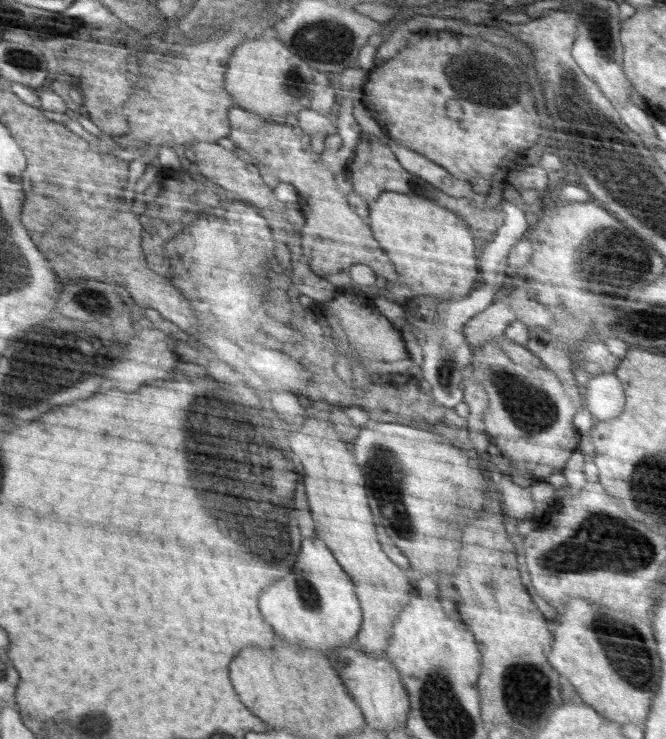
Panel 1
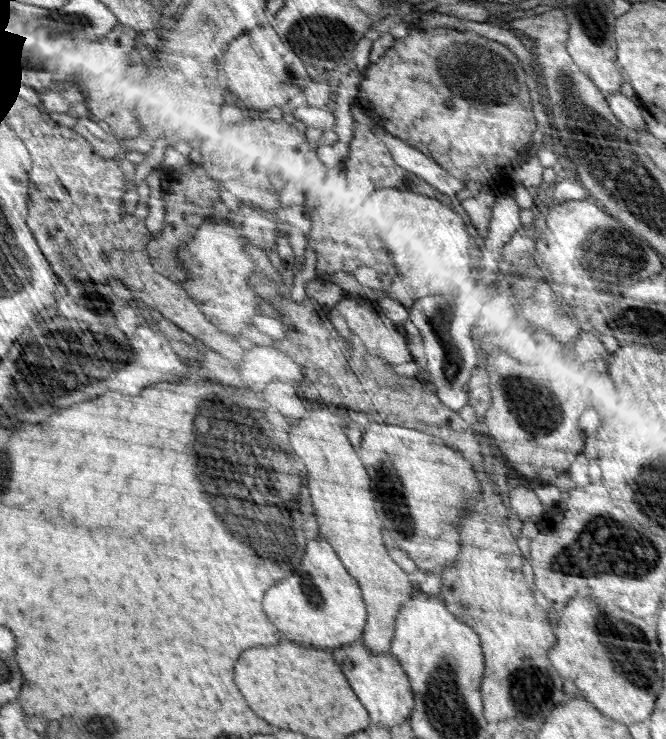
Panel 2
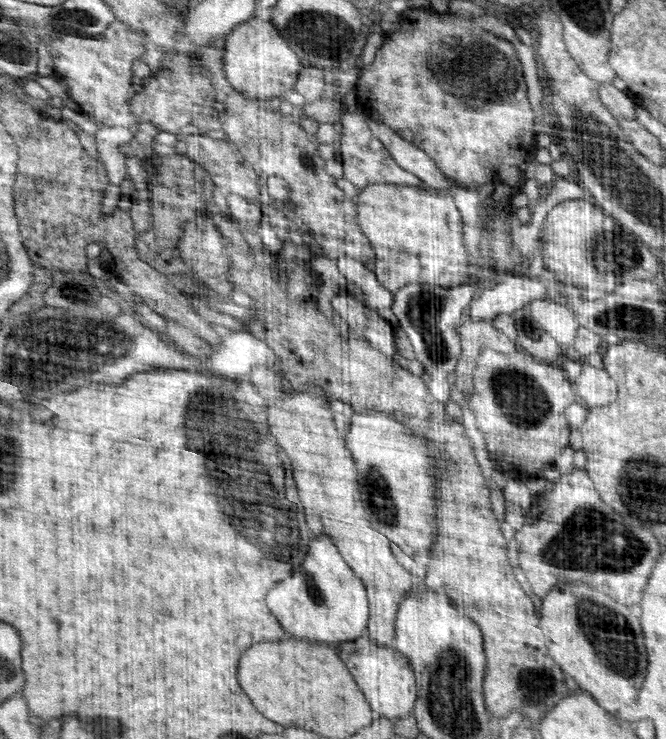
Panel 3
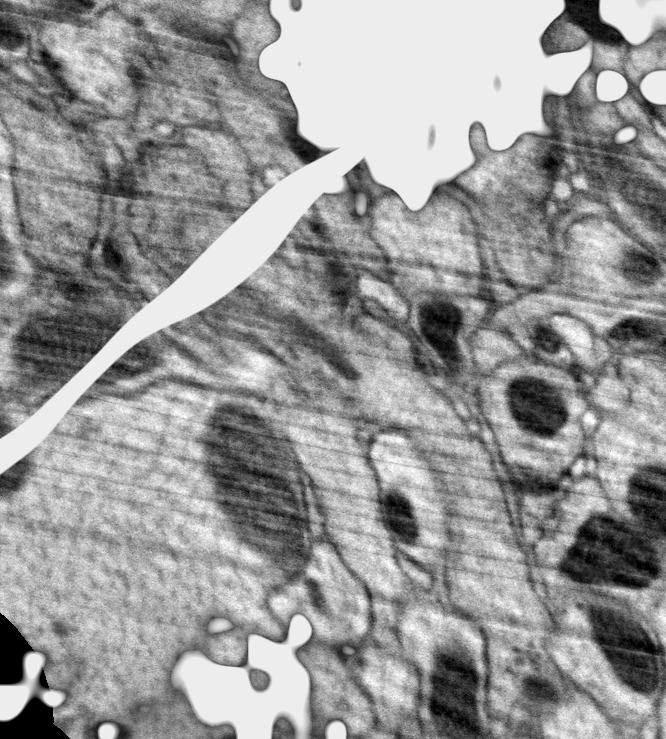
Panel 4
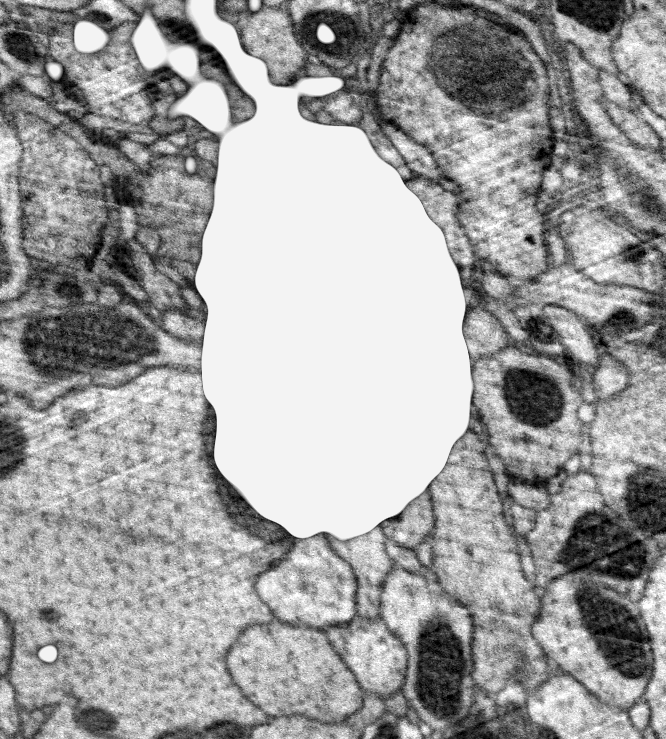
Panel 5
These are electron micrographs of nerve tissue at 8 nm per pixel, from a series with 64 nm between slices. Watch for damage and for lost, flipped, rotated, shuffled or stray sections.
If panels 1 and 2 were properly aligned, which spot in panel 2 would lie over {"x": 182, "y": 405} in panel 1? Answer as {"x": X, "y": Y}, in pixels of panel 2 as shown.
{"x": 187, "y": 408}

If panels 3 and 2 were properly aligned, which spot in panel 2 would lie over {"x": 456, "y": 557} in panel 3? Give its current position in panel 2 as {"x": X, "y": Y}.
{"x": 470, "y": 565}

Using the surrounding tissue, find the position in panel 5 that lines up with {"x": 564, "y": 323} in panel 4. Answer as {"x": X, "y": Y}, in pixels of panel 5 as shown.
{"x": 556, "y": 314}

